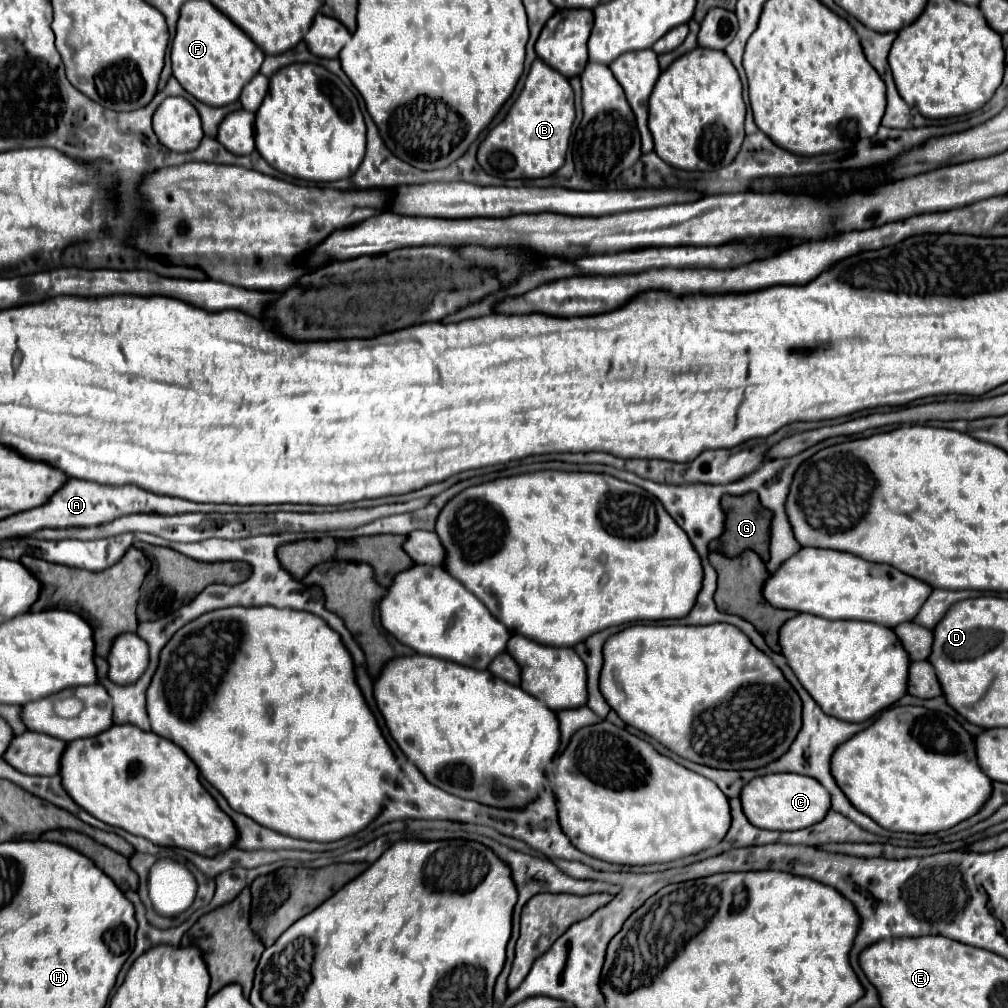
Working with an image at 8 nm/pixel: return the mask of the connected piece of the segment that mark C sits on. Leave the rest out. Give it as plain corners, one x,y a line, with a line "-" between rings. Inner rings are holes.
766,774
752,778
740,792
742,810
750,824
762,830
796,830
822,820
830,810
830,794
814,778
800,774

